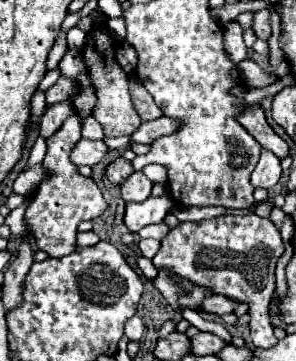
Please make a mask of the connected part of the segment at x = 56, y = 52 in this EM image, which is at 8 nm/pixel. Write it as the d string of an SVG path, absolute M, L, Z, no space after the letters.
M61 32L59 36L57 36L57 44L51 48L51 52L49 52L49 60L47 60L47 70L53 70L53 68L57 68L57 64L59 64L59 60L63 58L63 54L67 52L67 42L65 42L65 34Z

